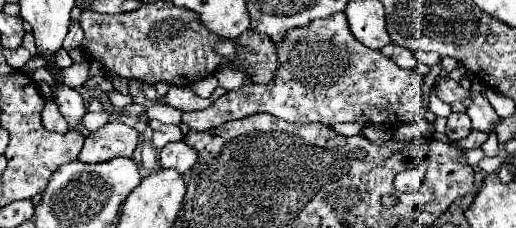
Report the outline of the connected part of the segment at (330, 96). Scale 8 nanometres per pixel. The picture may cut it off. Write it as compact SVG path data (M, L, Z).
M330 16L330 20L314 20L306 28L294 28L286 36L286 44L278 48L278 72L270 84L246 84L220 96L210 108L184 112L182 122L196 132L208 132L230 120L268 112L286 122L322 122L334 126L338 122L360 124L406 124L424 116L420 102L422 76L414 70L396 66L378 50L370 50L348 30L346 16Z

